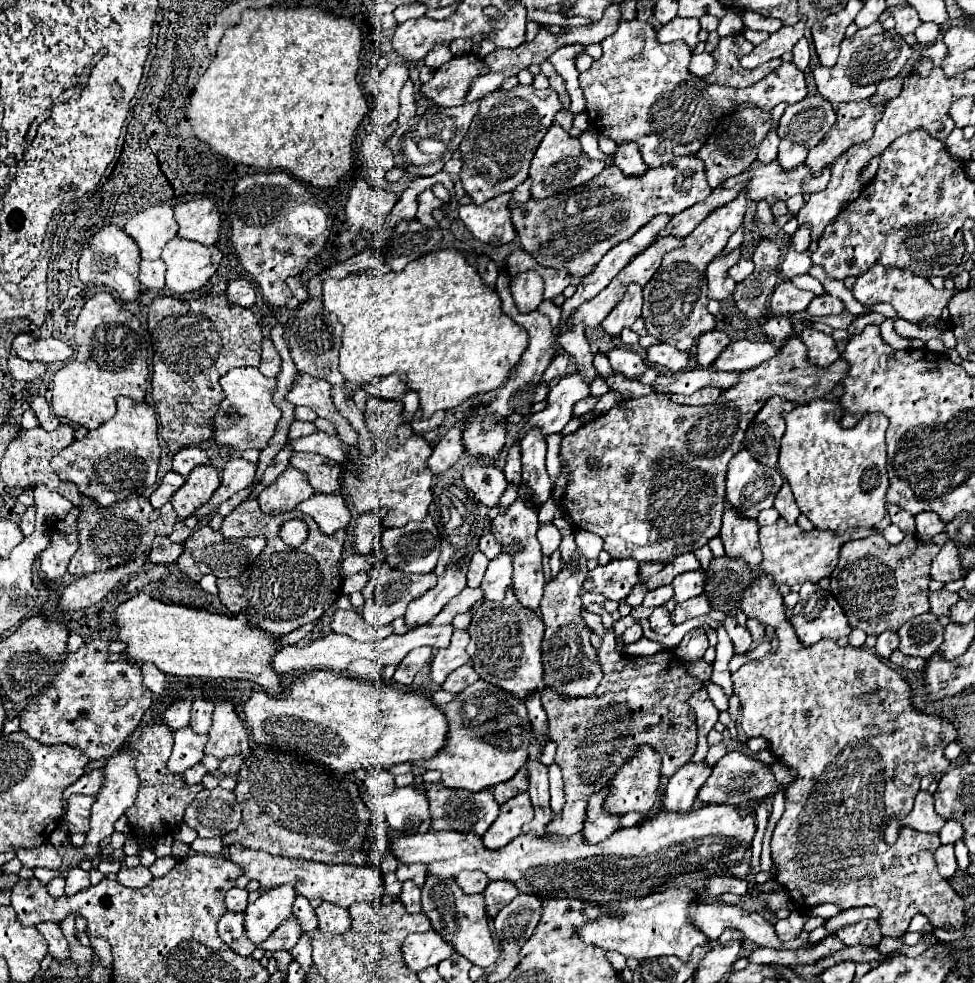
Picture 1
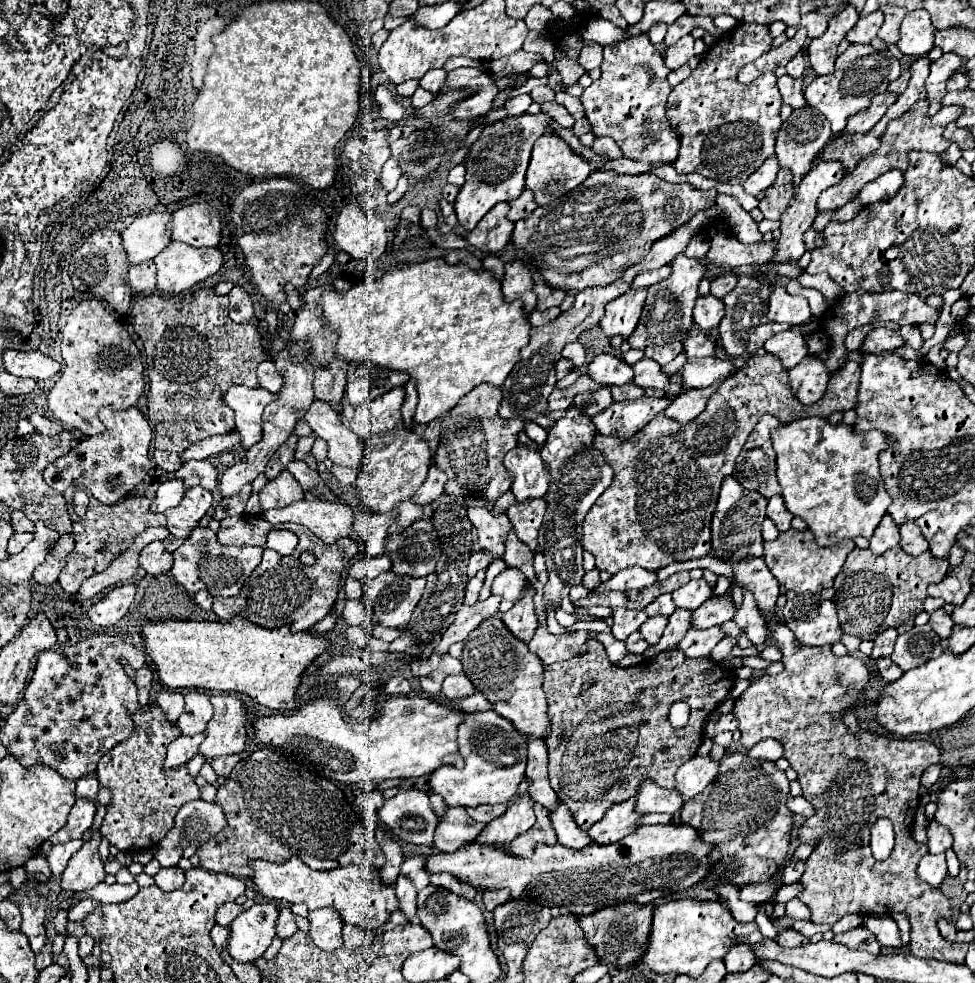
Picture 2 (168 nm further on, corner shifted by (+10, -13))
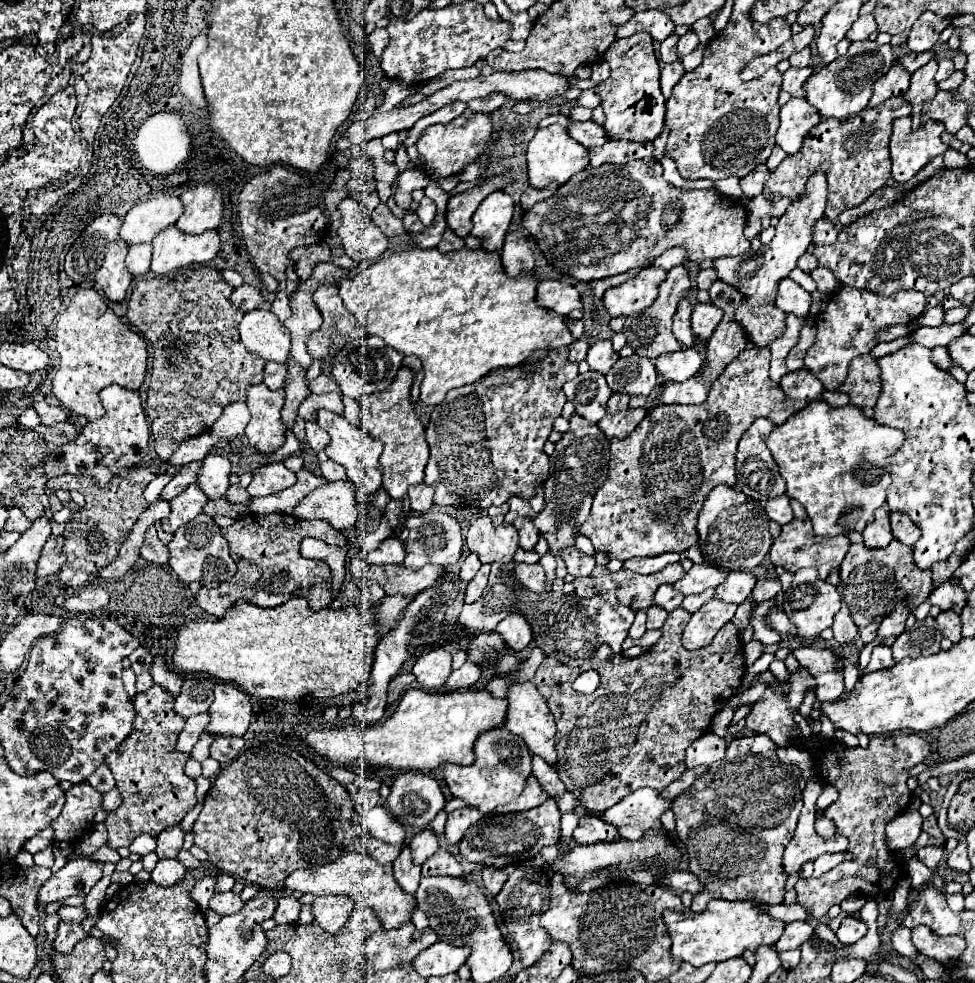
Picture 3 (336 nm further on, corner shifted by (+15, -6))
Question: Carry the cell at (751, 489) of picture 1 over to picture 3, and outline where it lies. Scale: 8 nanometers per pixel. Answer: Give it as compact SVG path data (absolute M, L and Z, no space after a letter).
M716 485L698 515L698 535L700 551L708 565L716 565L724 571L744 571L762 563L772 547L772 537L768 531L768 515L762 509L760 501L738 493L728 485Z

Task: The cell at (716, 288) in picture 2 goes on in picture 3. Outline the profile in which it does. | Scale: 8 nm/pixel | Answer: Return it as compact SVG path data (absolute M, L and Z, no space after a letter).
M702 269L698 273L698 289L710 289L710 285L718 279L716 269Z

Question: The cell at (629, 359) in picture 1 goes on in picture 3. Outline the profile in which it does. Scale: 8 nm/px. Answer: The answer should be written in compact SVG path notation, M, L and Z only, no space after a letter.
M596 341L596 343L588 349L588 355L586 355L588 367L590 367L592 371L602 373L602 375L606 375L618 359L620 359L620 355L612 349L612 343L610 343L610 341Z

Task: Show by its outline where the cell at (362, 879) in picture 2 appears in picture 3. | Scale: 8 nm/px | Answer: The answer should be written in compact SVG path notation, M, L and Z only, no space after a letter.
M346 853L340 859L326 865L308 865L304 869L294 869L282 883L284 891L290 893L310 893L310 895L346 895L358 907L374 909L376 917L384 929L394 929L404 921L410 921L410 911L414 909L414 897L404 895L396 879L392 877L392 865L376 863L368 853Z

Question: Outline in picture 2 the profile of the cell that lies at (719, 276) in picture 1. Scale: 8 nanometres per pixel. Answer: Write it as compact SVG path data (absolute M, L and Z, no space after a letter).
M709 294L709 296L697 300L695 310L693 310L693 320L703 332L707 332L707 330L713 330L719 326L719 322L723 320L723 314L725 314L723 302Z

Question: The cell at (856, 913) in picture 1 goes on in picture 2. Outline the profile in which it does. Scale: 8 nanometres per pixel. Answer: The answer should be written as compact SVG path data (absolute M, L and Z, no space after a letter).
M867 916L863 920L863 926L875 934L875 938L881 946L901 948L903 942L899 936L899 928L891 916Z

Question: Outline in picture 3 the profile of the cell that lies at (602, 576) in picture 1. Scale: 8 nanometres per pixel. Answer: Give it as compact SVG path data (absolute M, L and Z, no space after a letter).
M664 553L660 557L634 557L634 559L624 561L622 569L628 569L640 575L650 575L664 569L668 563L676 563L676 561L680 561L678 553Z

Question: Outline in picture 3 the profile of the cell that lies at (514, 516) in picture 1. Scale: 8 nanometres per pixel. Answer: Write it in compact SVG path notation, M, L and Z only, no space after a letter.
M516 611L506 615L498 623L496 631L500 631L500 635L508 643L508 647L514 649L514 651L526 649L530 645L530 641L532 641L532 629L530 629L526 617L522 613L516 613Z

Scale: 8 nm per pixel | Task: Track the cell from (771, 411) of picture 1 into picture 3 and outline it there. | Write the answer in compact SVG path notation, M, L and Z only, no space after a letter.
M760 417L756 419L742 435L740 439L740 445L738 445L738 453L736 453L736 489L746 493L748 497L752 499L758 499L758 501L768 501L772 497L778 497L786 491L786 483L784 479L780 477L778 473L778 465L776 461L772 459L772 453L770 449L766 447L764 443L764 437L774 429L774 423Z

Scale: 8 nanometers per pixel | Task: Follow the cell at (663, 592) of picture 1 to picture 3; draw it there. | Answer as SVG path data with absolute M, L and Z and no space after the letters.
M660 585L656 595L654 595L654 605L666 609L666 611L674 611L676 607L680 607L684 595L678 593L672 585Z

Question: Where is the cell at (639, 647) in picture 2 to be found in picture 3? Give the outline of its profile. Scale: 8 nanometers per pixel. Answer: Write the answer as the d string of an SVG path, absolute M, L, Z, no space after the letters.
M638 611L628 635L630 635L632 639L640 639L640 637L644 635L644 631L646 631L646 613L644 613L644 611Z

